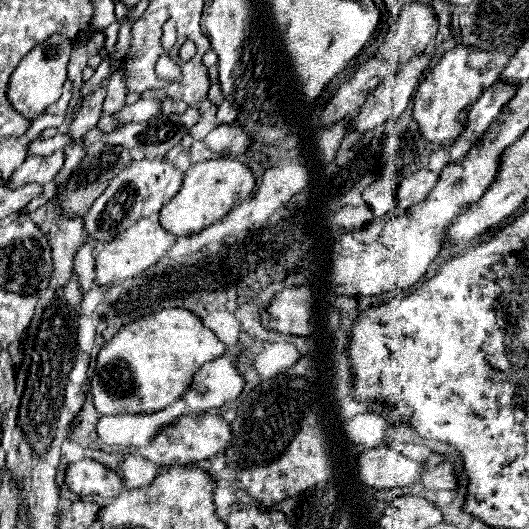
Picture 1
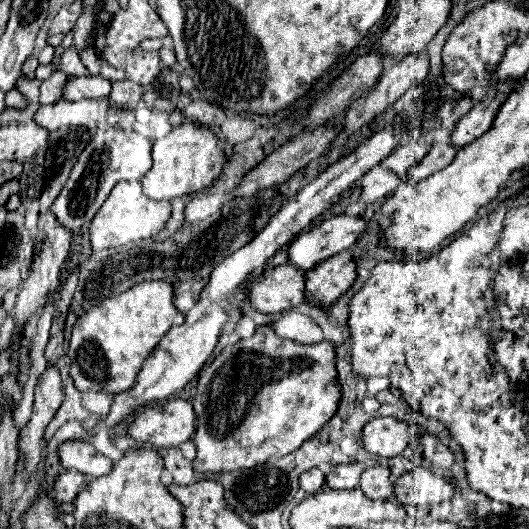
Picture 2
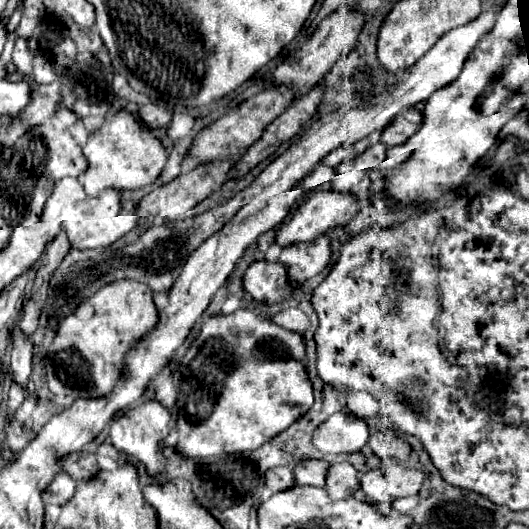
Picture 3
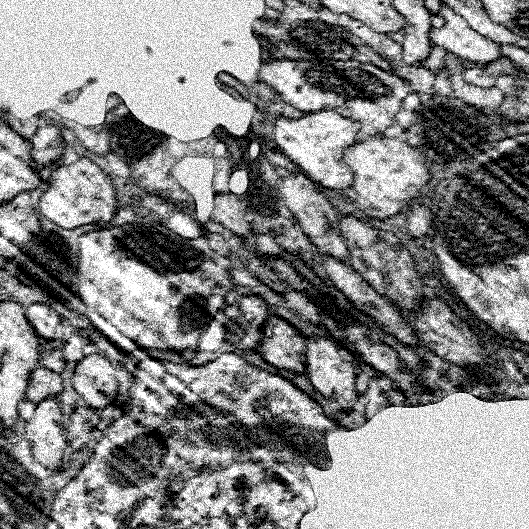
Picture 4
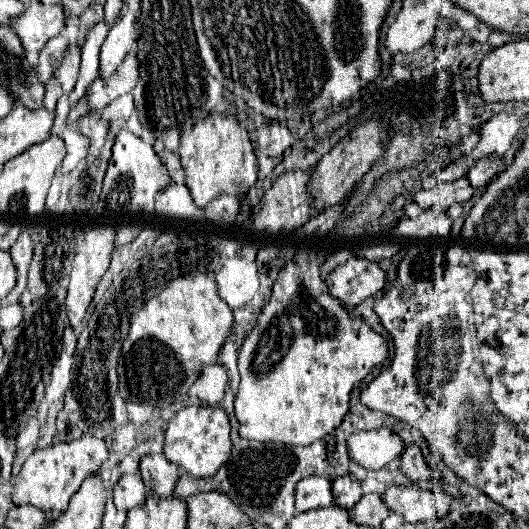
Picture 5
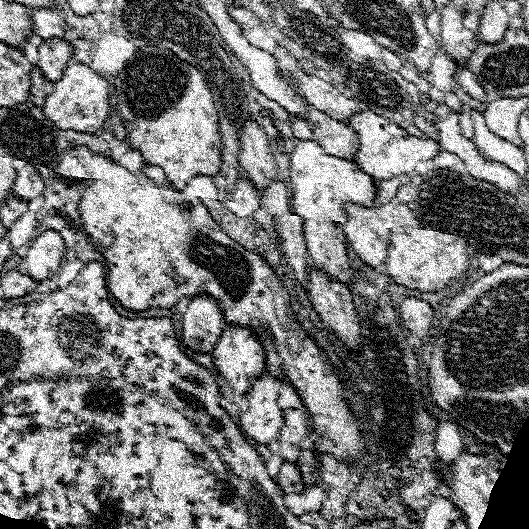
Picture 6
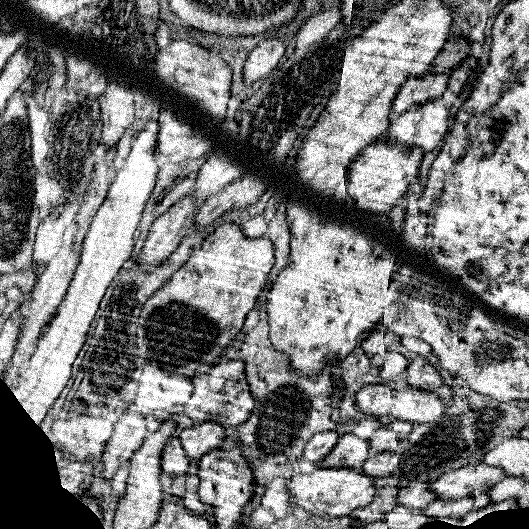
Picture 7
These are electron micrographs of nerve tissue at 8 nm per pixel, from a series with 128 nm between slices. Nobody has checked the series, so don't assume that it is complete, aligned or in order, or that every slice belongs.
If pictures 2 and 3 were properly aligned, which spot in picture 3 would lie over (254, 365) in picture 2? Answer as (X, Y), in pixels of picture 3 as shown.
(223, 361)

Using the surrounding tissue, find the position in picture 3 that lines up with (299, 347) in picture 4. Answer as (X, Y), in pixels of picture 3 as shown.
(314, 231)

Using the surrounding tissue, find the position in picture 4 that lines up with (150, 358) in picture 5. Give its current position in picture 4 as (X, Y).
(151, 138)

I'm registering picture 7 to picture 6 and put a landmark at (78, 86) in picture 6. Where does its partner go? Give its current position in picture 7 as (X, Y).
(208, 403)

